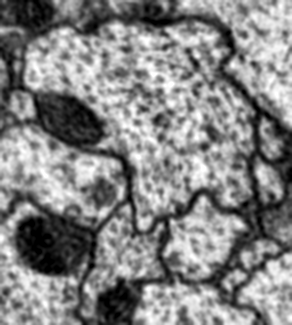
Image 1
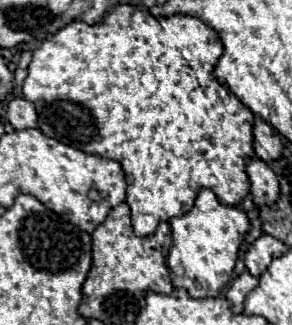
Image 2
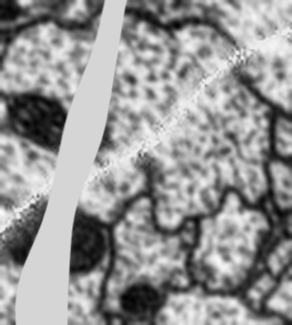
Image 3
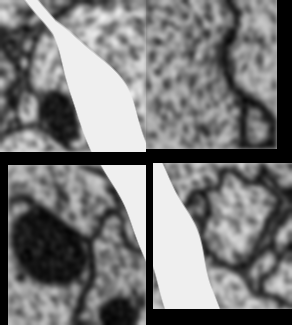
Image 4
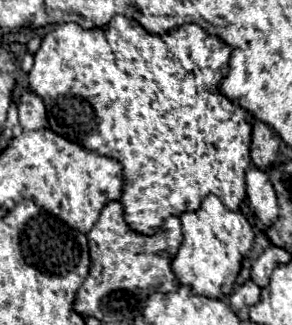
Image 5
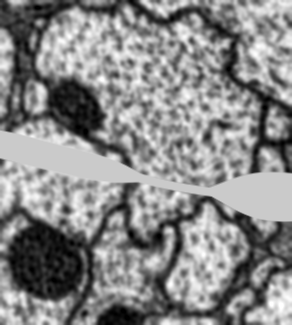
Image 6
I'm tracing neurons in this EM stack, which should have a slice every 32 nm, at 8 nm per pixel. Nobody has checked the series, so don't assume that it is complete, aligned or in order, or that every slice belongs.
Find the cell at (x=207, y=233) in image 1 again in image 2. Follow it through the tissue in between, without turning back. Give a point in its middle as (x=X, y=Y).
(x=204, y=246)

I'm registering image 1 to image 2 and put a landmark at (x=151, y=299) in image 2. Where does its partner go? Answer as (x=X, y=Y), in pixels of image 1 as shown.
(x=146, y=288)

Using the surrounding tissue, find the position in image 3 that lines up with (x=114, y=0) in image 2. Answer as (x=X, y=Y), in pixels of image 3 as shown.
(x=96, y=4)

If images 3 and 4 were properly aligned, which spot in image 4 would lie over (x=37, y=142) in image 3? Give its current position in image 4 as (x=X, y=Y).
(x=54, y=138)

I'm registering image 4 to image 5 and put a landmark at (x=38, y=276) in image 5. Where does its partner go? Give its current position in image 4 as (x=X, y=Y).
(x=36, y=281)

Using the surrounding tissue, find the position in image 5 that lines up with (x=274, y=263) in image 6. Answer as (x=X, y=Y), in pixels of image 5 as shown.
(x=278, y=256)

